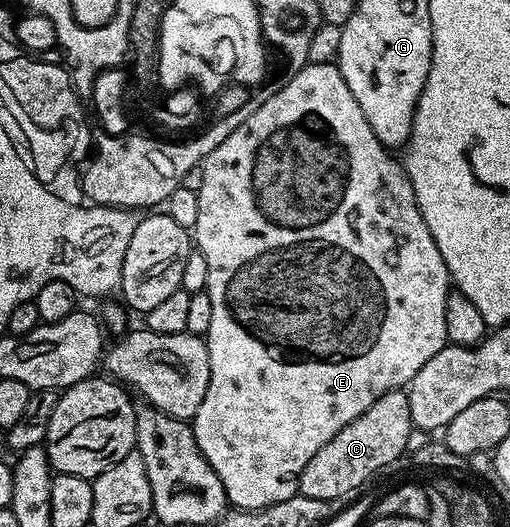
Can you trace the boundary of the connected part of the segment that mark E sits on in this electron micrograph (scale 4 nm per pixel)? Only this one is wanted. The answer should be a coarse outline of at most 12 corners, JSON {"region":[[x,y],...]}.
{"region":[[338,64],[201,162],[228,502],[448,344],[453,285]]}

